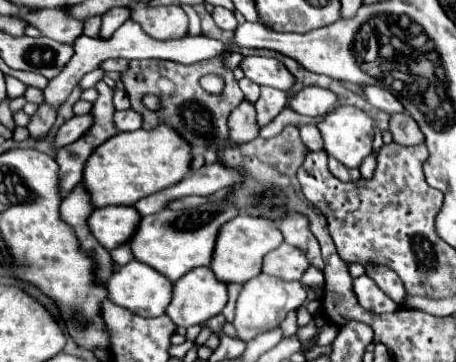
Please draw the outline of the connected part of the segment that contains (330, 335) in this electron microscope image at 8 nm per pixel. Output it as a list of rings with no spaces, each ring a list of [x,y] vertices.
[[[325,324],[325,326],[319,330],[315,344],[317,344],[317,346],[327,346],[327,344],[331,344],[331,342],[335,340],[335,336],[337,336],[337,332],[335,332],[335,330],[337,330],[337,328],[333,328],[333,326]]]

